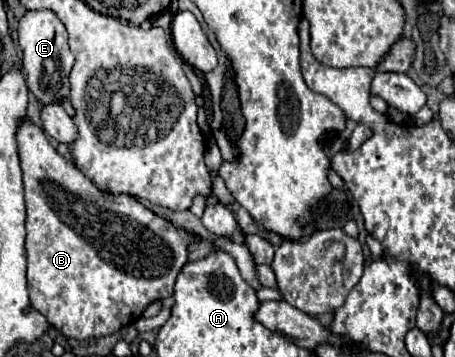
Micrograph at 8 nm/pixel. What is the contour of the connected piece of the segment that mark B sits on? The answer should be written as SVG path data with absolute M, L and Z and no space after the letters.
M24 118L18 124L18 132L16 132L16 142L18 142L18 154L20 154L20 166L22 166L22 174L24 174L24 198L26 198L26 254L28 254L28 290L30 290L30 302L32 306L46 316L48 324L52 324L56 330L60 330L64 336L68 338L76 338L76 340L88 340L88 338L100 338L100 336L108 336L118 332L122 326L126 324L134 324L144 308L150 302L156 300L164 300L168 296L172 296L174 292L174 282L176 282L176 274L182 270L184 262L188 260L188 246L194 244L194 232L164 220L162 216L154 214L152 210L148 210L144 204L140 204L134 196L130 194L104 194L102 190L98 190L80 170L76 170L76 166L72 162L68 162L66 158L62 158L46 140L42 128L38 128L36 124L32 124L28 118Z

